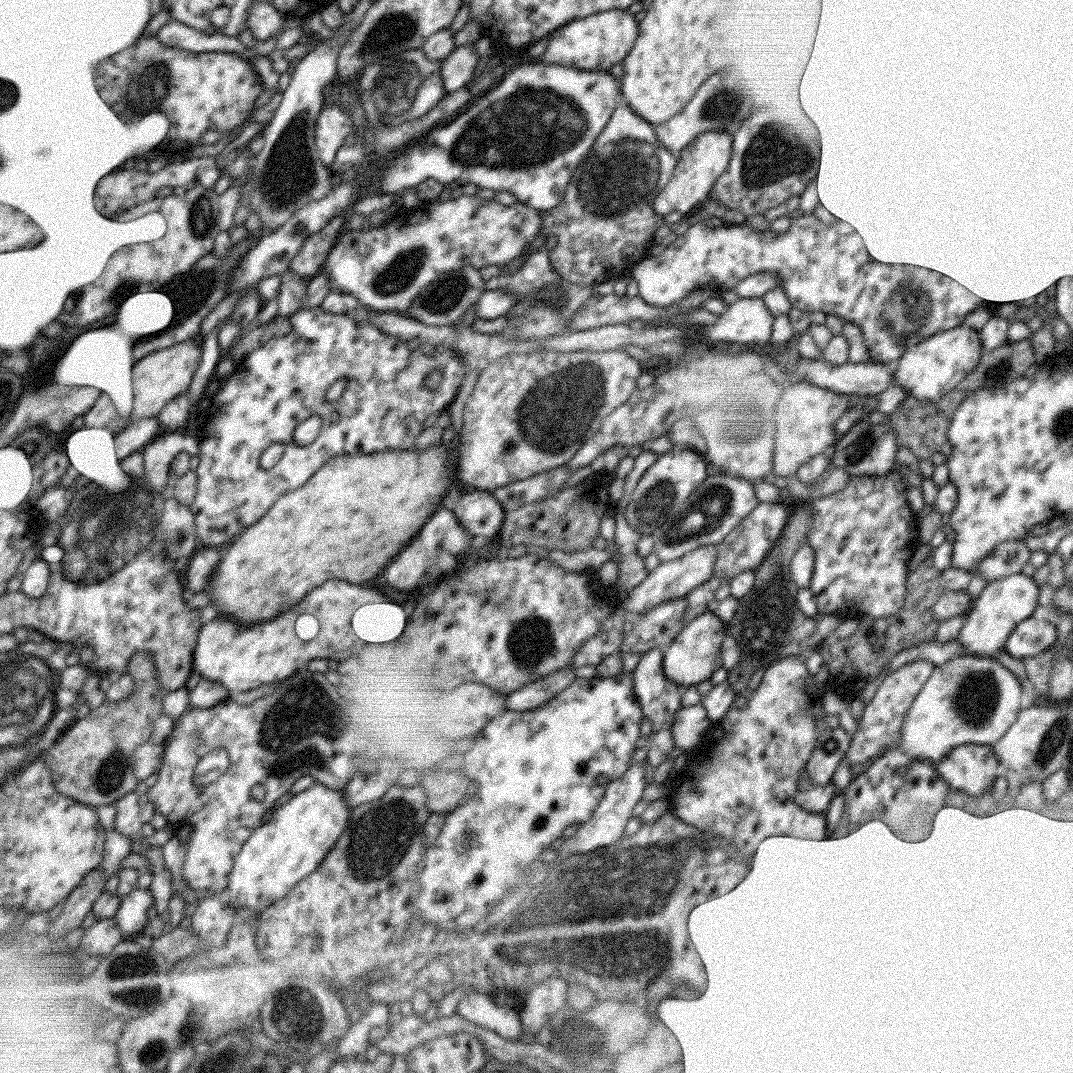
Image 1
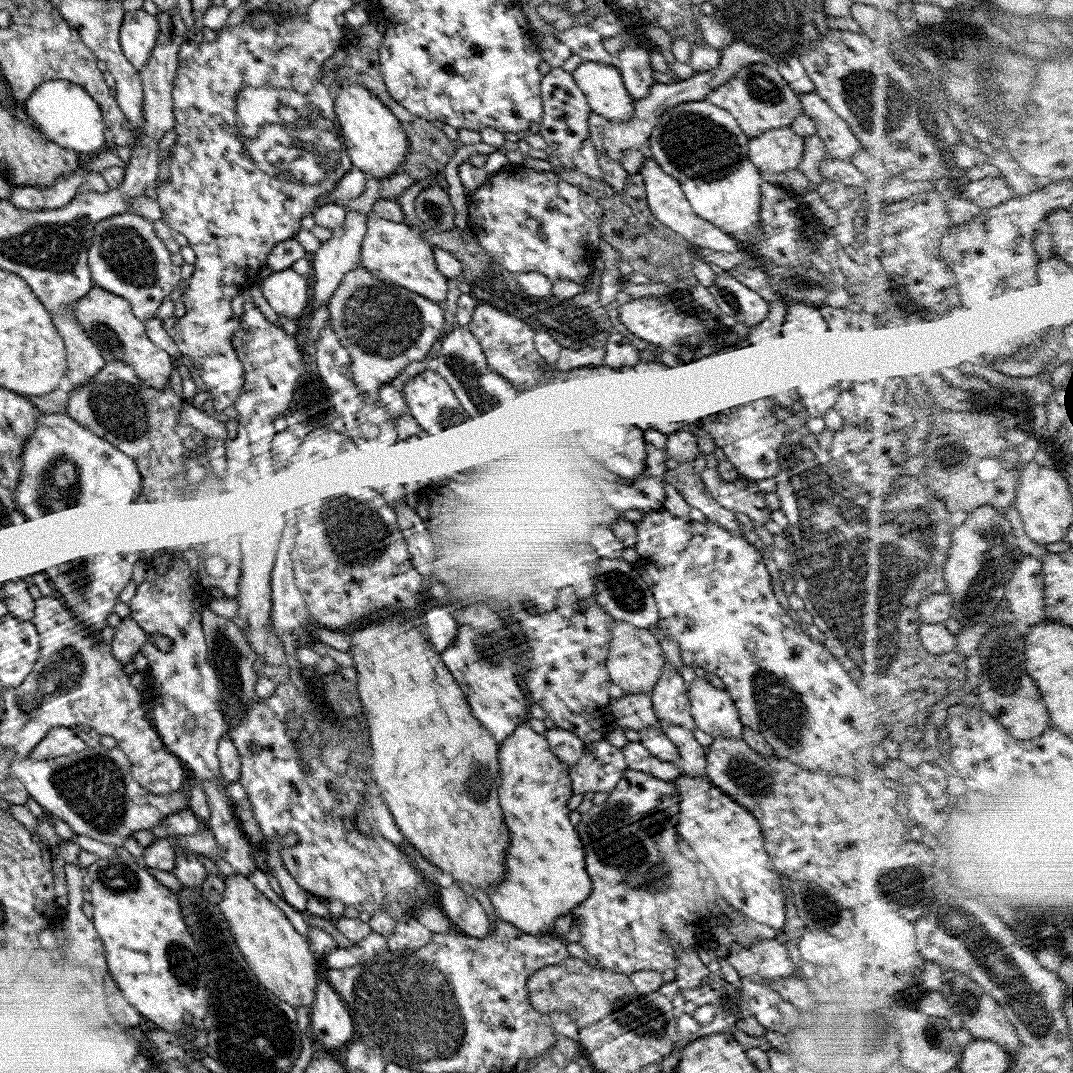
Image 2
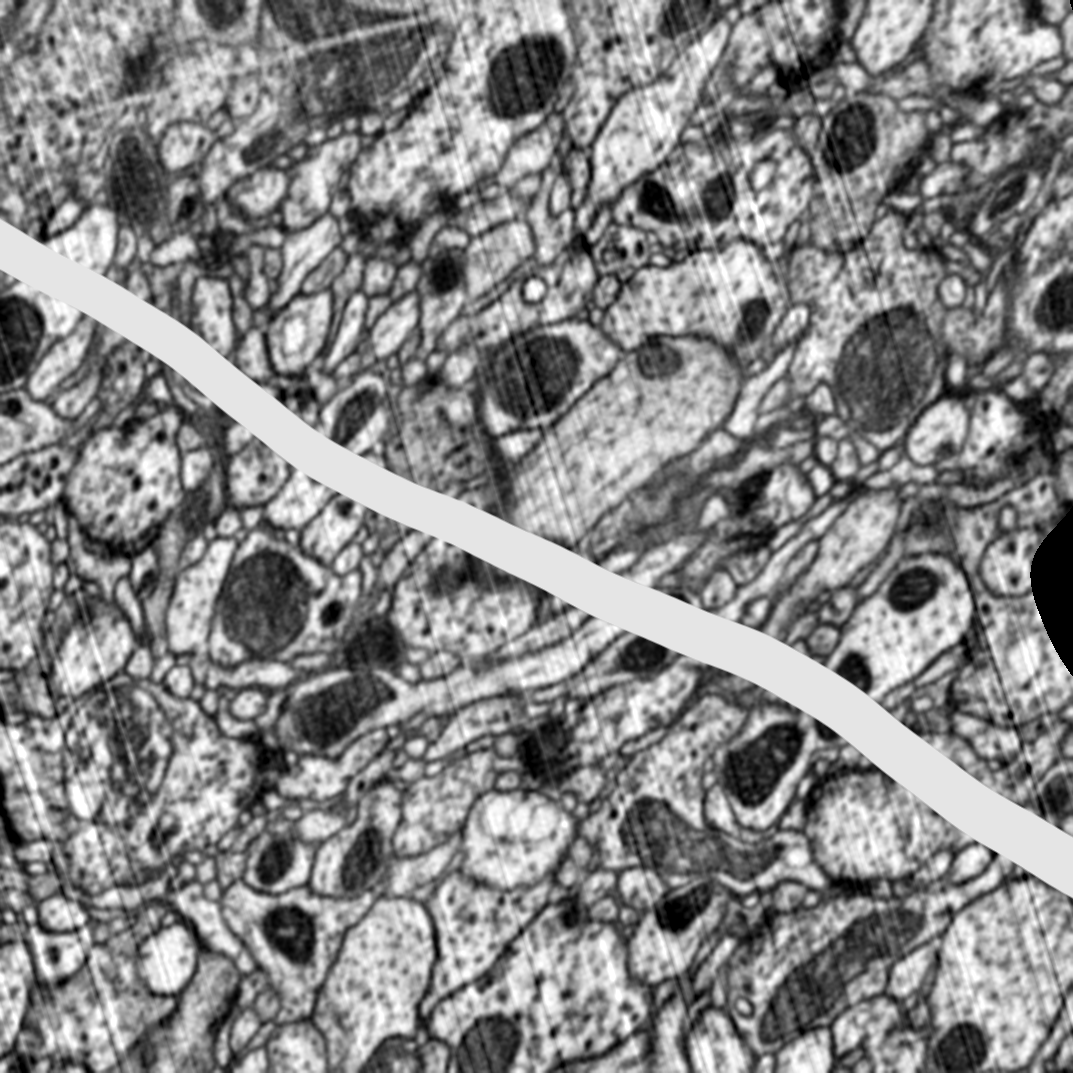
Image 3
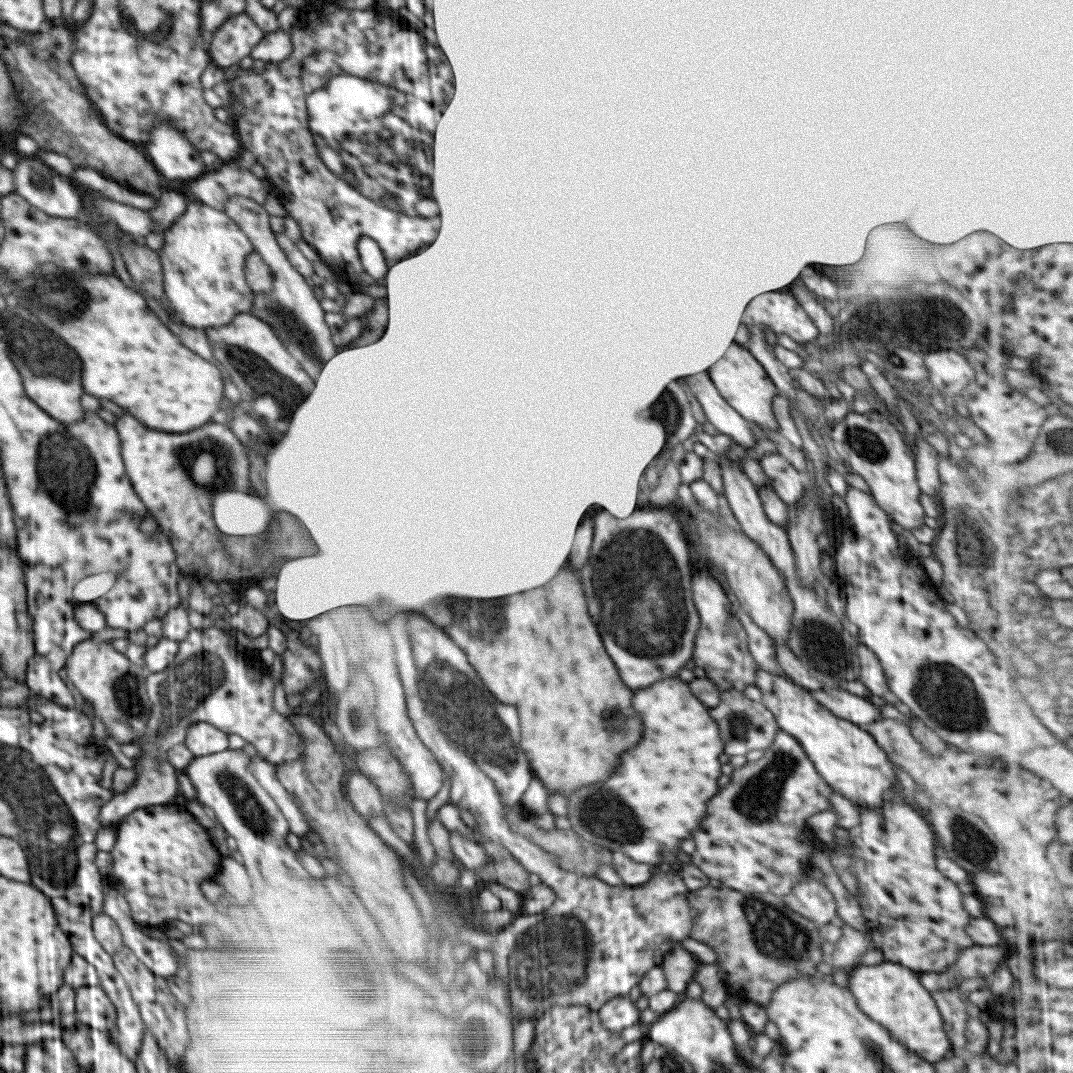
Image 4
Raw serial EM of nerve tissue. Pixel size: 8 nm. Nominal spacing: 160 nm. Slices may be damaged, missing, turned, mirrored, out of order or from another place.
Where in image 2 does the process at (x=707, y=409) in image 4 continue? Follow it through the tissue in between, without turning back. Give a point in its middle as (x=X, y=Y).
(x=648, y=494)

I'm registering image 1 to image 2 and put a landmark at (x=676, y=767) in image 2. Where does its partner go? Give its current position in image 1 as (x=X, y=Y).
(x=377, y=763)

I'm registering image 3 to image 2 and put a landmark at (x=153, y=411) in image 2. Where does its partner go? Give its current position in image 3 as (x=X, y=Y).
(x=415, y=797)

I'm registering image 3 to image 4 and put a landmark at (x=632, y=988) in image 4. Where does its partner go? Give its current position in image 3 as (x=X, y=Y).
(x=918, y=267)

